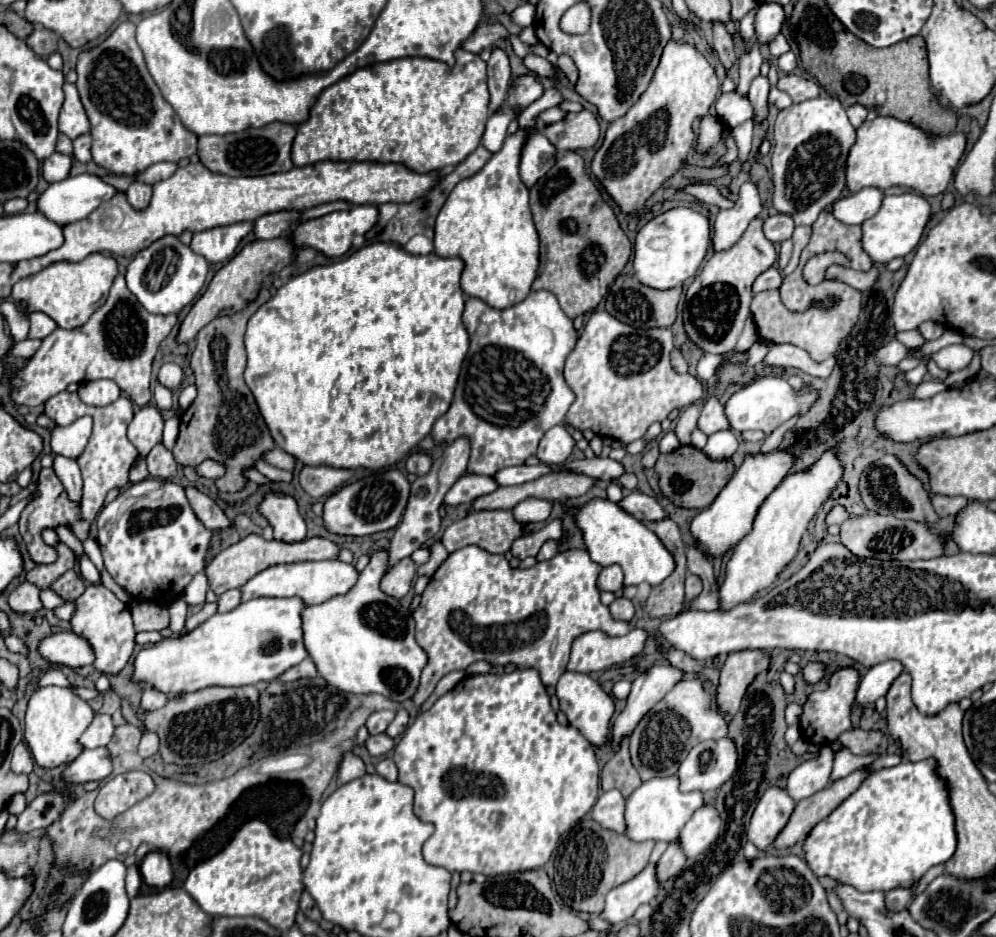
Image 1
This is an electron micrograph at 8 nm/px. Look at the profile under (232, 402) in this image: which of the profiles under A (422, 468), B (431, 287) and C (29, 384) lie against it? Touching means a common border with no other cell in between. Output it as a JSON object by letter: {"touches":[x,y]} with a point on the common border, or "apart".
{"A":"apart","B":{"touches":[245,368]},"C":"apart"}

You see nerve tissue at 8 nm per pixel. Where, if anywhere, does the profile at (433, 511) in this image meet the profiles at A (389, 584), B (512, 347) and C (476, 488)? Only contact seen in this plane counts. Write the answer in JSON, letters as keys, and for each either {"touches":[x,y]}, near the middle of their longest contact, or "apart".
{"A":{"touches":[399,561]},"B":{"touches":[469,445]},"C":{"touches":[451,486]}}

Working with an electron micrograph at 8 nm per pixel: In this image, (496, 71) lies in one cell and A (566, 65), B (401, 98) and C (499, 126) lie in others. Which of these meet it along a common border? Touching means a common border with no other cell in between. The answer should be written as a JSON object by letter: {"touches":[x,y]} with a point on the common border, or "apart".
{"A":"apart","B":{"touches":[487,89]},"C":{"touches":[498,109]}}

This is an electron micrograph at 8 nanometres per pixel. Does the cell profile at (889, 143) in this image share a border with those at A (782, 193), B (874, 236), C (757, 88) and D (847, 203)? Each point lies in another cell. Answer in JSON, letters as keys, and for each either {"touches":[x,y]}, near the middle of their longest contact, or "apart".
{"A":{"touches":[846,160]},"B":{"touches":[918,193]},"C":"apart","D":{"touches":[867,186]}}

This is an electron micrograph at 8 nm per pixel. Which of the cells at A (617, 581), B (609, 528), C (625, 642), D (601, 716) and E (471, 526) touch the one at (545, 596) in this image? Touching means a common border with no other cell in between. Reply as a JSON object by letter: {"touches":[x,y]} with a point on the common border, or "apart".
{"A":{"touches":[597,578]},"B":{"touches":[592,559]},"C":{"touches":[592,631]},"D":{"touches":[560,677]},"E":{"touches":[477,547]}}

